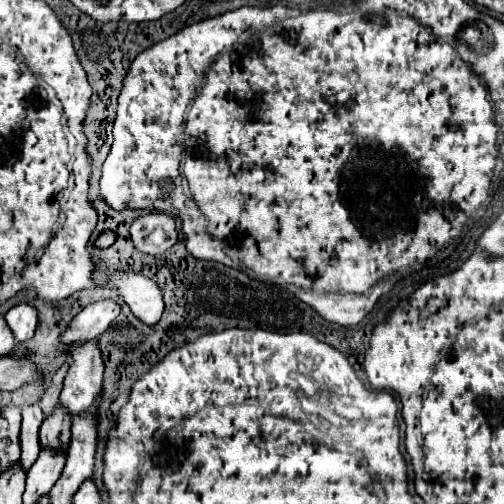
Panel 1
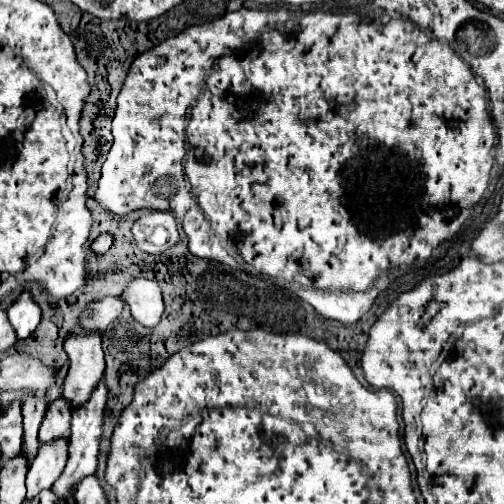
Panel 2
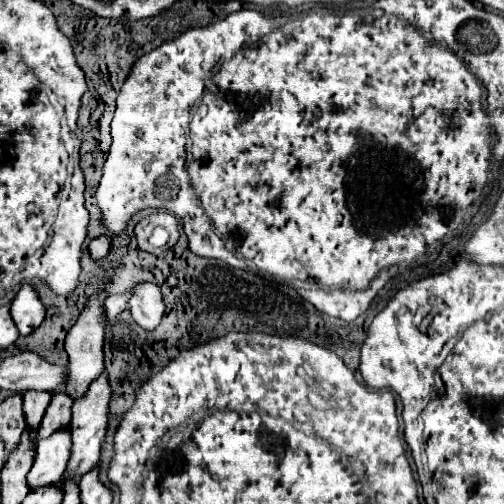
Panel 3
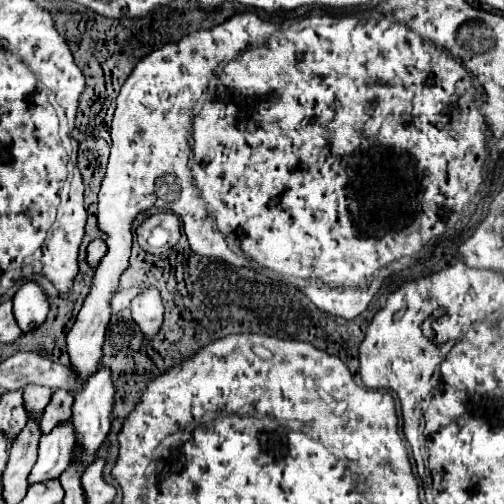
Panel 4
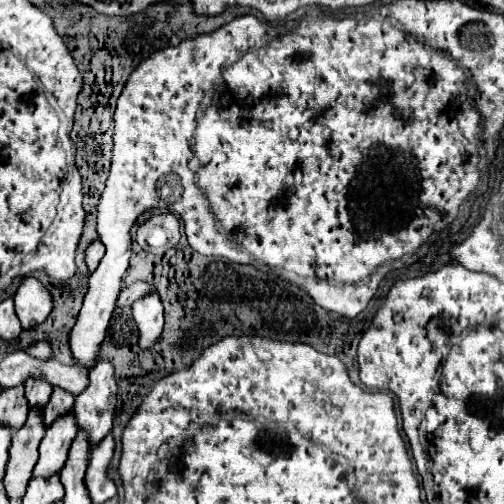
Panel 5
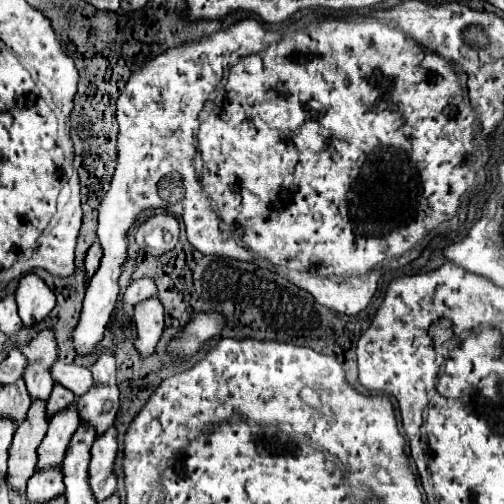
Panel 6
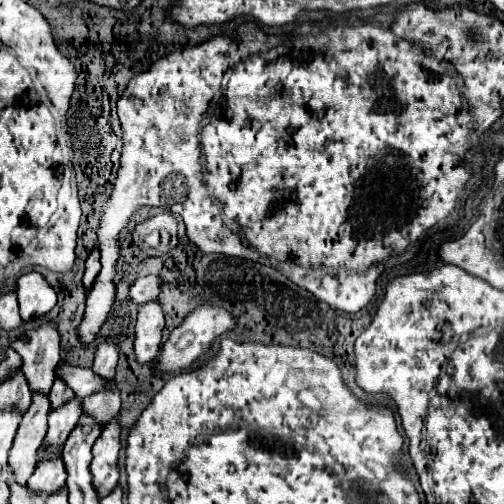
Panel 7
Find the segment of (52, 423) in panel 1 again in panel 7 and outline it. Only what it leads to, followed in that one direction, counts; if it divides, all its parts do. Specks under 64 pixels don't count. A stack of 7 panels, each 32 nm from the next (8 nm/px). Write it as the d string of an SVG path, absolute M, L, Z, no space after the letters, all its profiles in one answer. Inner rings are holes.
M56 376L54 384L52 384L52 388L50 388L48 398L50 398L52 408L56 408L56 406L72 400L72 398L74 398L74 392L72 392L72 388L68 388L68 384L64 384L64 380L60 380L60 378Z

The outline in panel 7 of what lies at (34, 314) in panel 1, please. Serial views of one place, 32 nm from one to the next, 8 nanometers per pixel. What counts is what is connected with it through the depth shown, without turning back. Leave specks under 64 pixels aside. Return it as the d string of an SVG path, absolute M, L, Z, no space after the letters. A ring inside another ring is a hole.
M30 270L18 278L16 294L20 302L20 316L24 320L32 316L42 316L56 306L54 288L36 270Z

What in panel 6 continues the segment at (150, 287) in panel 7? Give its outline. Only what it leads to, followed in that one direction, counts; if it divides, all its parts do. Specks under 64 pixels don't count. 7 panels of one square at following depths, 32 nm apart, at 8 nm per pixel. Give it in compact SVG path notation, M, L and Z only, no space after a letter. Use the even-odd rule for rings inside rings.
M140 278L140 280L134 280L128 288L126 288L126 294L124 294L124 302L128 304L138 304L140 300L148 300L152 296L156 296L158 290L156 290L156 282L154 278Z

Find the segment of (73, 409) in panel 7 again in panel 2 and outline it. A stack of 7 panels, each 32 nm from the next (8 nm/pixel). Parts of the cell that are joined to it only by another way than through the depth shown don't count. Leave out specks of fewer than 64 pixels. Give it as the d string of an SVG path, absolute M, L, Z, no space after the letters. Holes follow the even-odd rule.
M50 440L48 444L40 442L40 452L30 464L26 476L26 498L36 496L44 488L52 488L52 484L64 472L64 464L68 460L68 440Z

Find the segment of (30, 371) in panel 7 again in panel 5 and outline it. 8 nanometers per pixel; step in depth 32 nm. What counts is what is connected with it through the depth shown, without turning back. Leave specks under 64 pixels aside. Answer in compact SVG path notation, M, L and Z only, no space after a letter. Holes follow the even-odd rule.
M38 340L34 344L30 344L24 352L28 352L30 356L36 356L38 360L52 360L54 358L54 350L52 350L52 344L50 340ZM28 376L28 382L24 386L30 406L44 406L52 394L52 386L48 380L40 380L40 376Z

